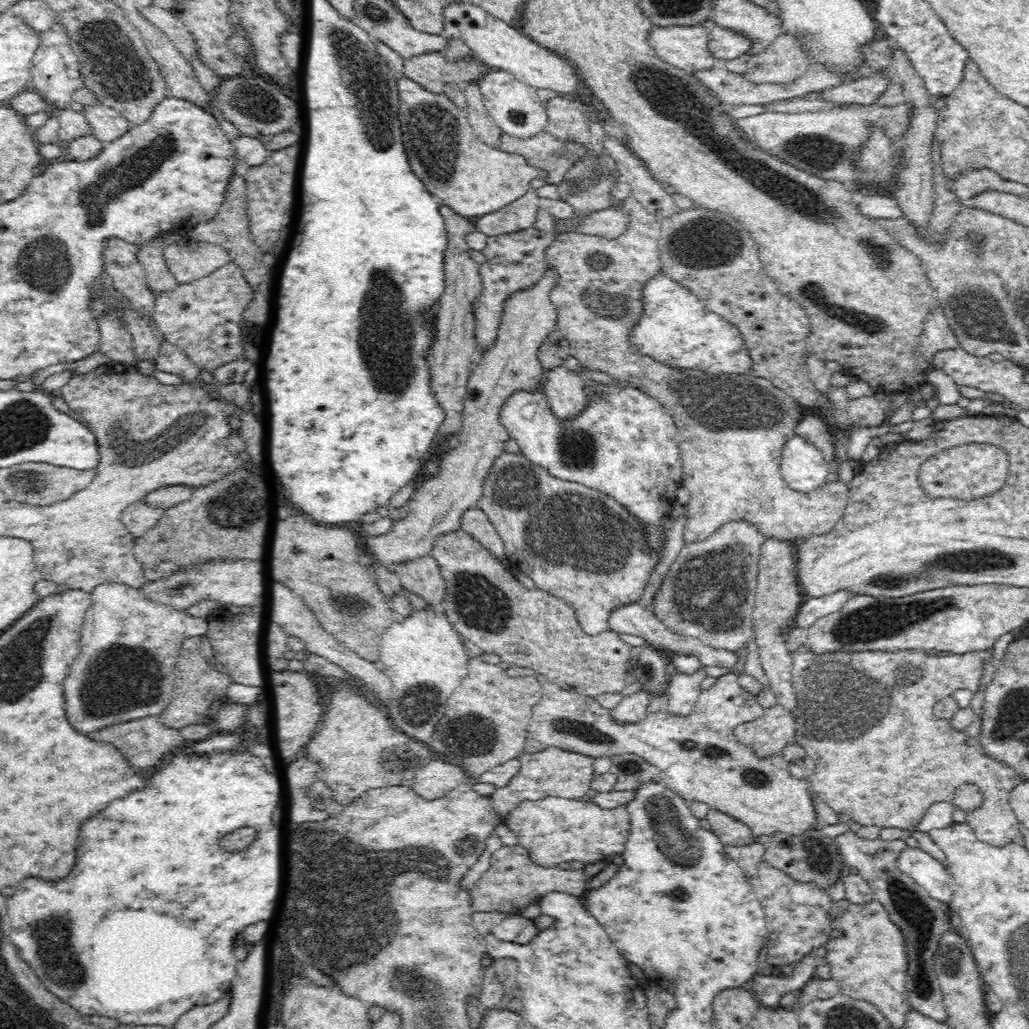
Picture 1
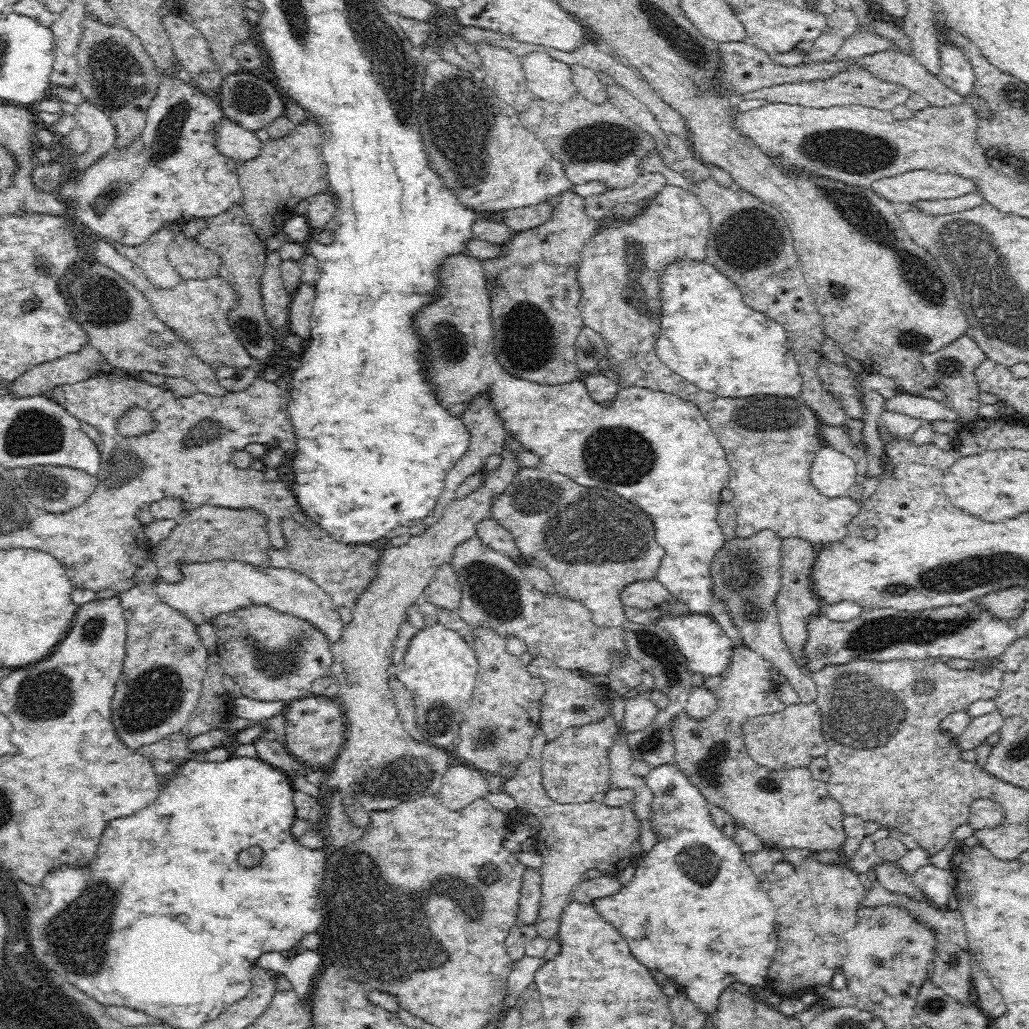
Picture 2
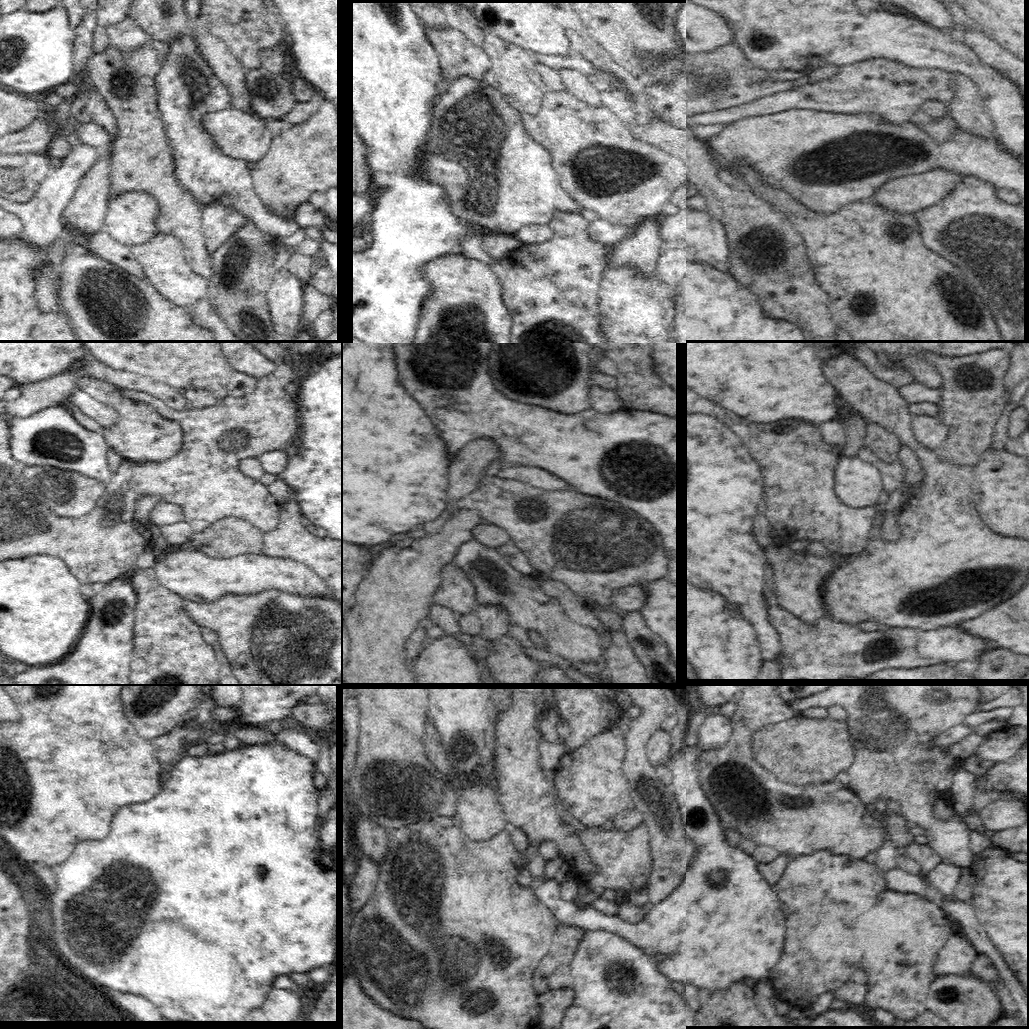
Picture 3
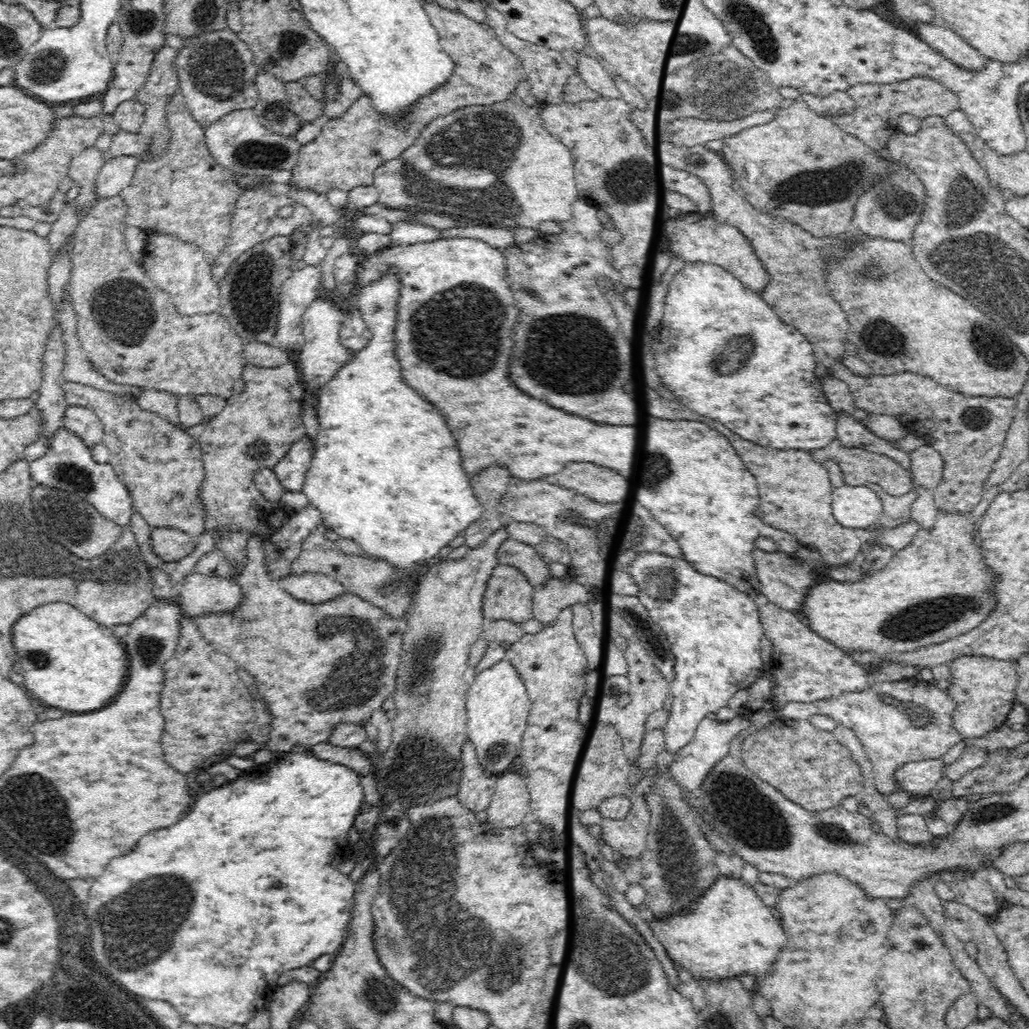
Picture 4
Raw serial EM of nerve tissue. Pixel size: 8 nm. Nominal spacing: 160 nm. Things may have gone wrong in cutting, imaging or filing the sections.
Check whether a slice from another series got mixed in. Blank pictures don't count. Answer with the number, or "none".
none

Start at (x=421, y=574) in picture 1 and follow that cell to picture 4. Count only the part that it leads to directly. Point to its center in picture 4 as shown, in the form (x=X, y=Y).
(x=507, y=596)

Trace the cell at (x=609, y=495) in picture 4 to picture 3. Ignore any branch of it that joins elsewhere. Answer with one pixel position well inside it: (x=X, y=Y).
(x=528, y=474)

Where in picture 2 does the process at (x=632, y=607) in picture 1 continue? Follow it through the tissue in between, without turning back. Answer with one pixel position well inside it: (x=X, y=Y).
(x=646, y=595)

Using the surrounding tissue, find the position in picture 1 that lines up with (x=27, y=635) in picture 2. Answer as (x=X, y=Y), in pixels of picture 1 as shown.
(x=7, y=631)

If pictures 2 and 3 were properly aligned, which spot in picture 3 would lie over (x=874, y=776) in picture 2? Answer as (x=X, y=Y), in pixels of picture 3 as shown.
(x=872, y=768)

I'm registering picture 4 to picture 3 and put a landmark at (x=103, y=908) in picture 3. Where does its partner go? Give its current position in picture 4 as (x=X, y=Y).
(x=107, y=912)

